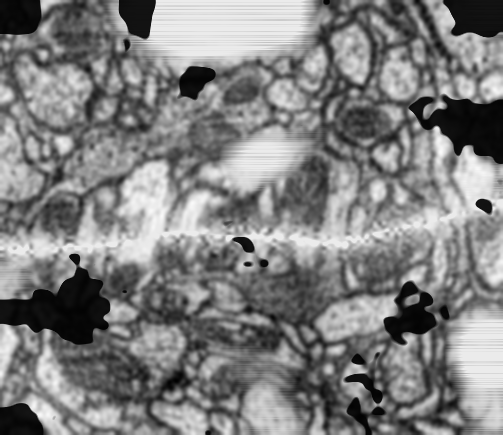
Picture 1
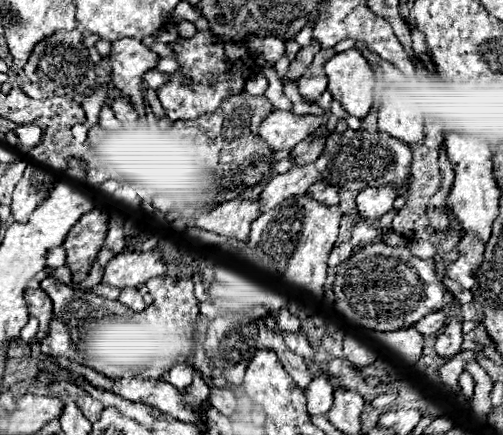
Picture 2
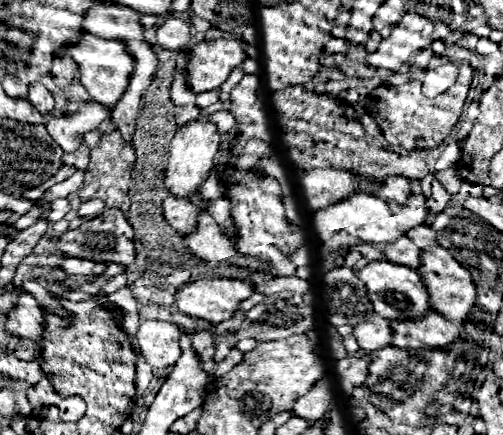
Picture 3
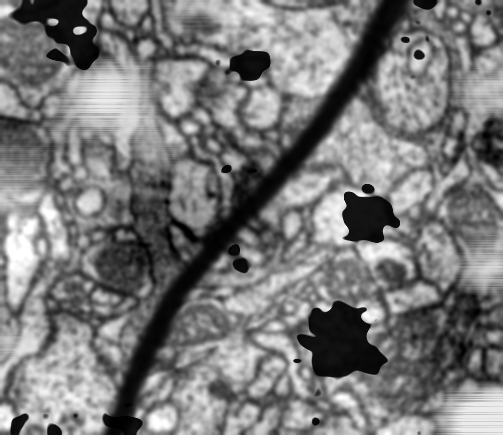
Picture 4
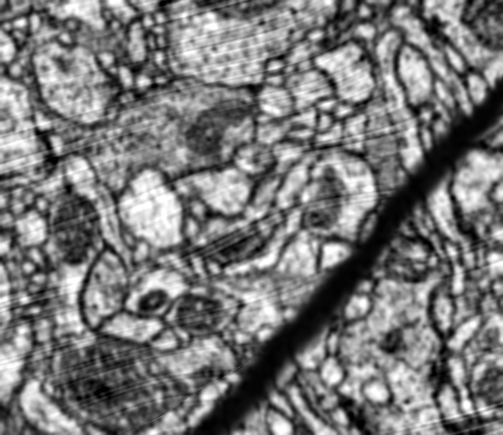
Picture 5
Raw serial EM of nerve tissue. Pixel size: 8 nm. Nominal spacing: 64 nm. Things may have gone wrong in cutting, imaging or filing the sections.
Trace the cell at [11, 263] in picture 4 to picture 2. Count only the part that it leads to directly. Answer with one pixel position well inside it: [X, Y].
[472, 191]

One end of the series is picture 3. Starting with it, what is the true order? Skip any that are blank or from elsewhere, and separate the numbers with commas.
3, 4, 5, 1, 2

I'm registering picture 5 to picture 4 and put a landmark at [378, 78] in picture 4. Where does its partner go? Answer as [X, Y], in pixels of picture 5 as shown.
[107, 89]

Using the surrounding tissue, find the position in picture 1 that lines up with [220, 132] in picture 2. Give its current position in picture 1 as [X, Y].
[231, 93]

